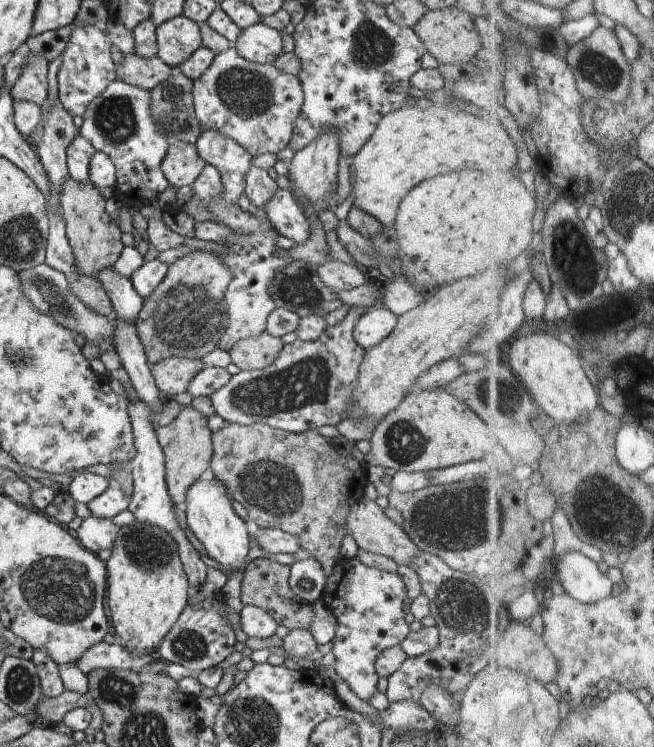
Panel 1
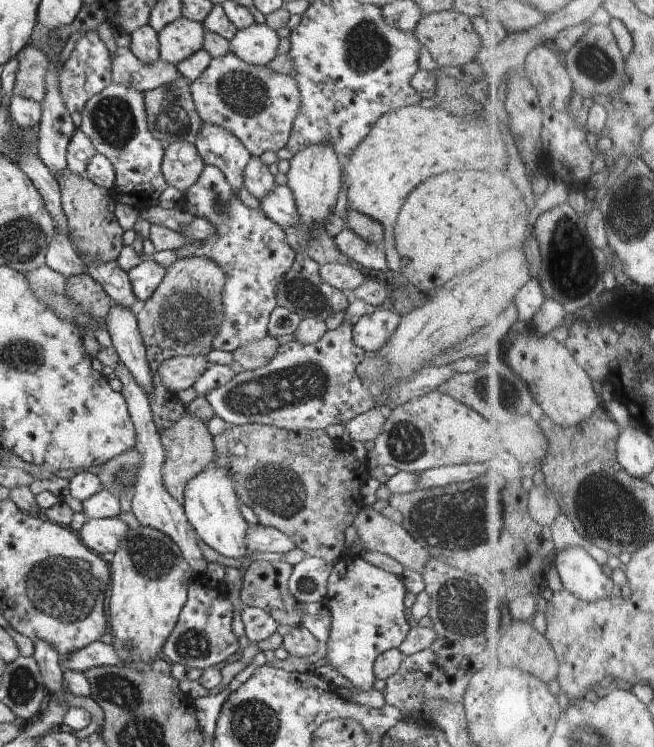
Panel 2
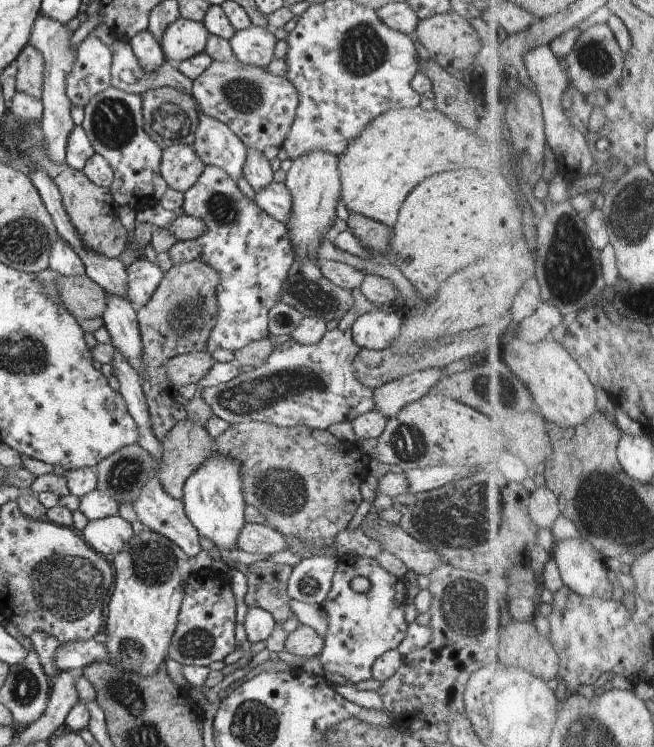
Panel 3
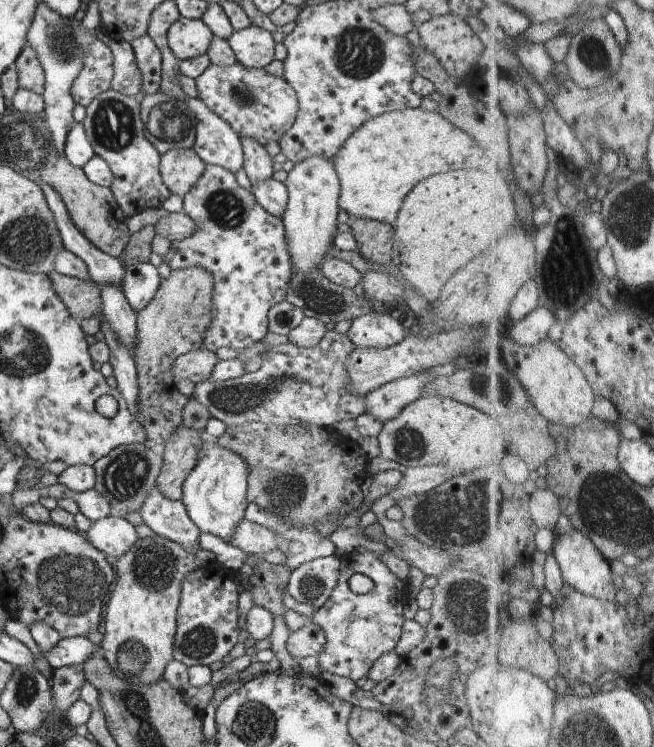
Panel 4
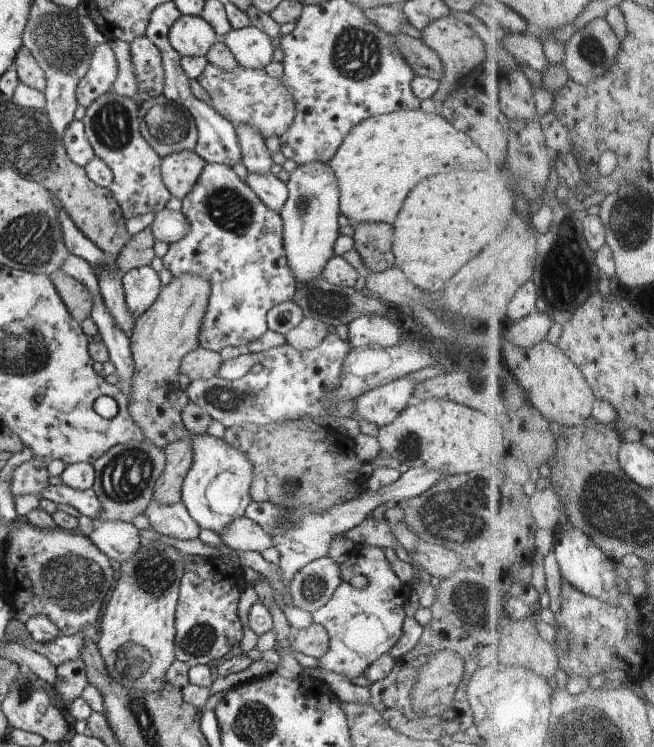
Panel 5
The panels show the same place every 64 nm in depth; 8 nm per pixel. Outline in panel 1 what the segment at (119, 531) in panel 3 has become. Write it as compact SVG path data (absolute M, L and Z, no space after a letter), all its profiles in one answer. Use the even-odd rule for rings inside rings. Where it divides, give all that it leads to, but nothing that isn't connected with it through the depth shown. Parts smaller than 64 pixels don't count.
M91 516L83 520L76 534L78 534L77 539L84 548L93 553L99 553L100 550L114 546L119 530L120 527L114 524L112 519Z

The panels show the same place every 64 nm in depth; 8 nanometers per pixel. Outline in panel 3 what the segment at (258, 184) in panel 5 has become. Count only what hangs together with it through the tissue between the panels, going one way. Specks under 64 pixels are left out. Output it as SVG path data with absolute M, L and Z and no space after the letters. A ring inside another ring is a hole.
M272 181L255 192L255 202L266 214L286 224L291 211L291 192L285 183Z

